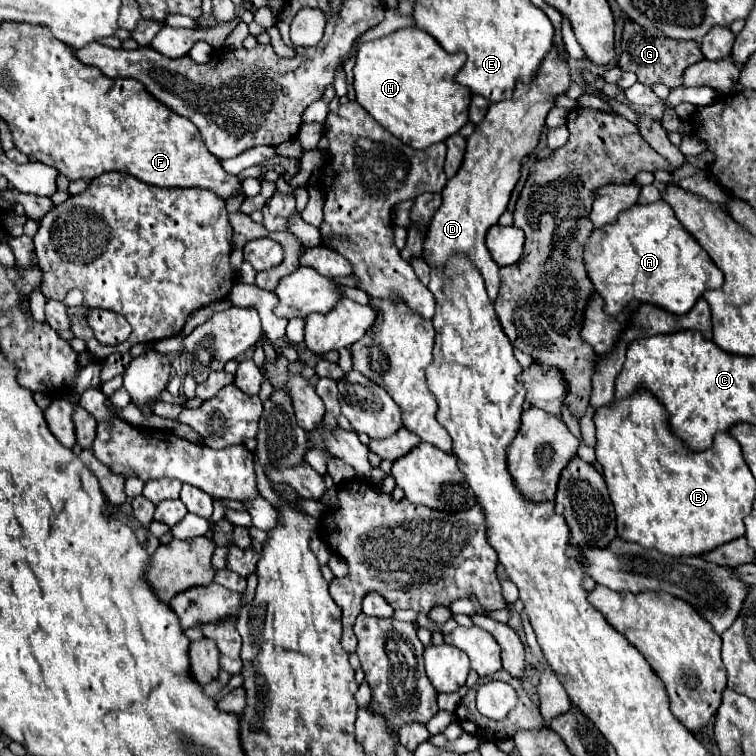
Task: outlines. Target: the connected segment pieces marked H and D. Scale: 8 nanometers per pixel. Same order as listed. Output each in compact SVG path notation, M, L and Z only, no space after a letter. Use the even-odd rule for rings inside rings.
M402 28L384 38L358 44L354 66L354 90L356 102L388 132L400 138L404 144L424 150L436 142L444 142L456 134L468 122L470 92L454 82L454 74L464 66L462 54L448 54L430 34L420 28Z
M552 48L552 54L548 54L544 66L540 68L540 74L536 76L538 78L536 82L532 82L532 86L524 86L522 82L518 82L510 100L490 104L484 120L468 138L460 170L454 178L448 180L442 190L442 206L430 220L424 240L422 258L430 268L442 268L454 254L466 254L484 276L486 290L492 302L496 300L500 288L500 268L486 248L486 232L506 210L510 194L520 178L520 160L536 148L546 114L554 106L554 96L566 94L570 84L568 64L558 60L556 48Z

